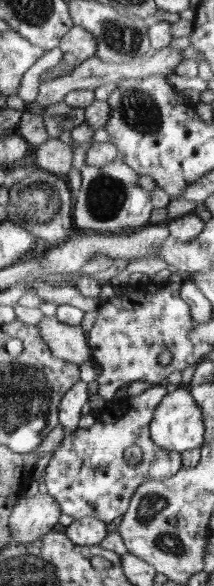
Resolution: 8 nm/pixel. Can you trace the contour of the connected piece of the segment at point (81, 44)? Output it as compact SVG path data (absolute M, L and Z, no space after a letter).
M73 26L59 42L62 60L67 64L78 65L96 54L97 39L87 30Z

